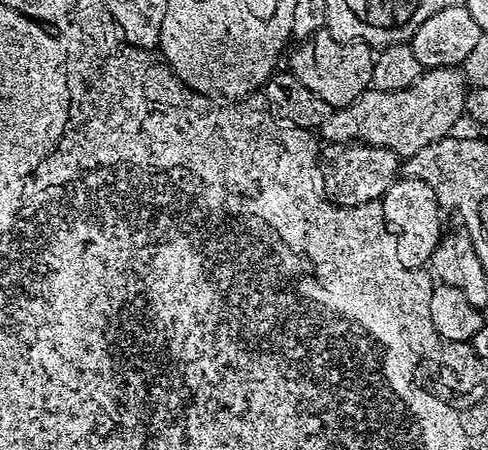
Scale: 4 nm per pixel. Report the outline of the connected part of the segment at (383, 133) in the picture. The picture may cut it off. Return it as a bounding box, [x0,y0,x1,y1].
[321,68,469,158]

